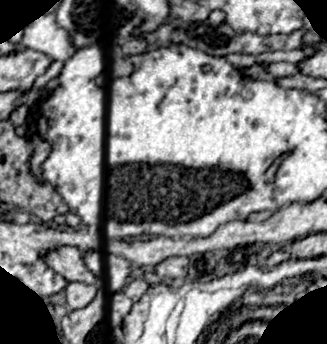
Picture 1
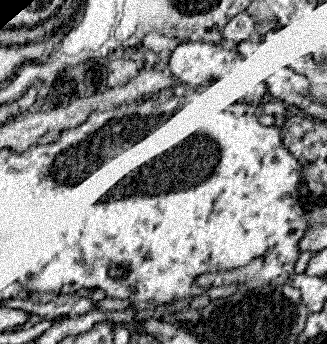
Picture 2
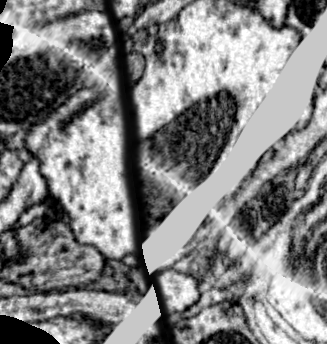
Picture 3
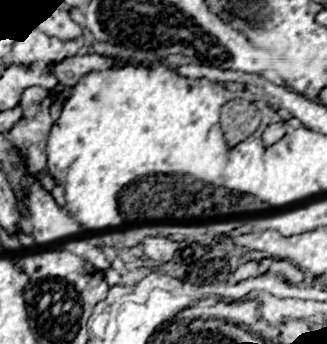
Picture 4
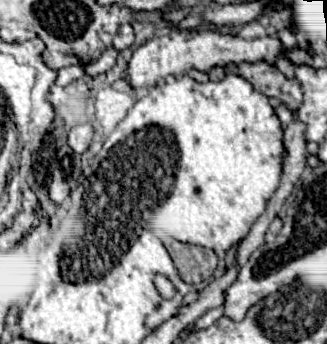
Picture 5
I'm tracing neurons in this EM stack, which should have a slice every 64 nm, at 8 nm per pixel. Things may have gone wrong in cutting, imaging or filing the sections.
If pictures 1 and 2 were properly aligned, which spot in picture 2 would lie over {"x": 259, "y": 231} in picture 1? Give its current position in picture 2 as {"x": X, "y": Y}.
{"x": 47, "y": 122}

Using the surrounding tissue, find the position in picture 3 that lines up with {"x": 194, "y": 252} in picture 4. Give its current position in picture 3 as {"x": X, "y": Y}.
{"x": 250, "y": 210}

